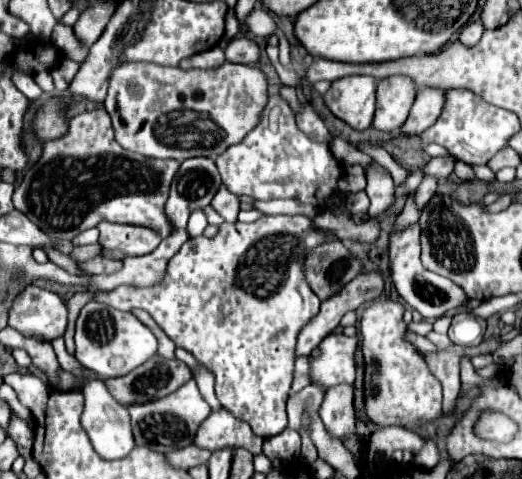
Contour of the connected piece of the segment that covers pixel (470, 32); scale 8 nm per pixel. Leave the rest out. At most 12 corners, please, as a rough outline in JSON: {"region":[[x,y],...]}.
{"region":[[469,23],[461,29],[459,41],[475,45],[483,35],[483,25]]}

